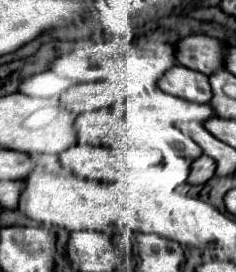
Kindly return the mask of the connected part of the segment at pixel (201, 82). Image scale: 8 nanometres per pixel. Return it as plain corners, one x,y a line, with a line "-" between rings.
181,65
171,67
157,81
157,87
167,95
173,95
173,97
179,97
185,101
193,101
193,103
209,103
209,99
211,99
207,75
181,67

